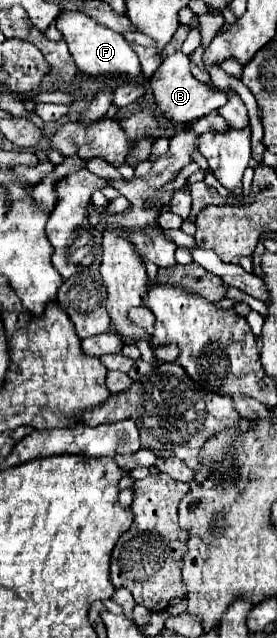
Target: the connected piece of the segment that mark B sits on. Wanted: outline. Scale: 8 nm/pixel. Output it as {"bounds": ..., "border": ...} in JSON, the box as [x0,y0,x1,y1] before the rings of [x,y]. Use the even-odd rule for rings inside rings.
{"bounds":[151,52,225,124],"border":[[[175,52],[161,62],[157,72],[151,76],[151,90],[161,116],[173,124],[191,124],[225,104],[225,92],[219,92],[193,78],[189,70],[189,56],[183,52]]]}

